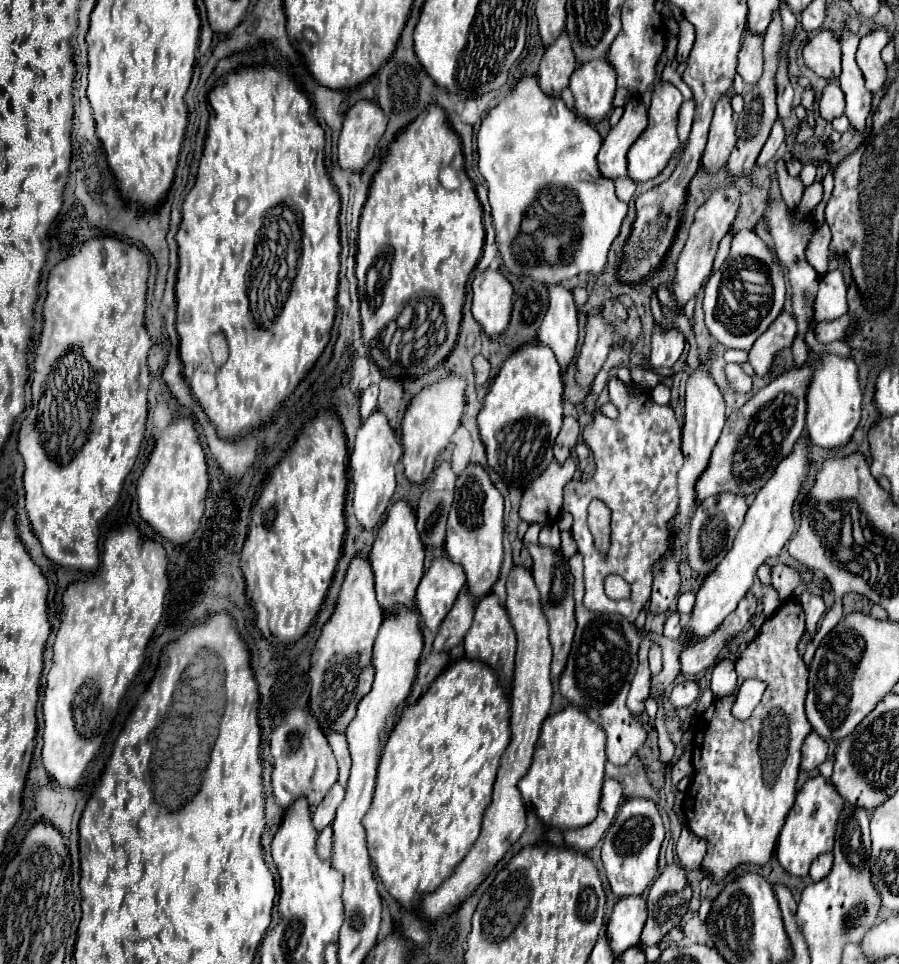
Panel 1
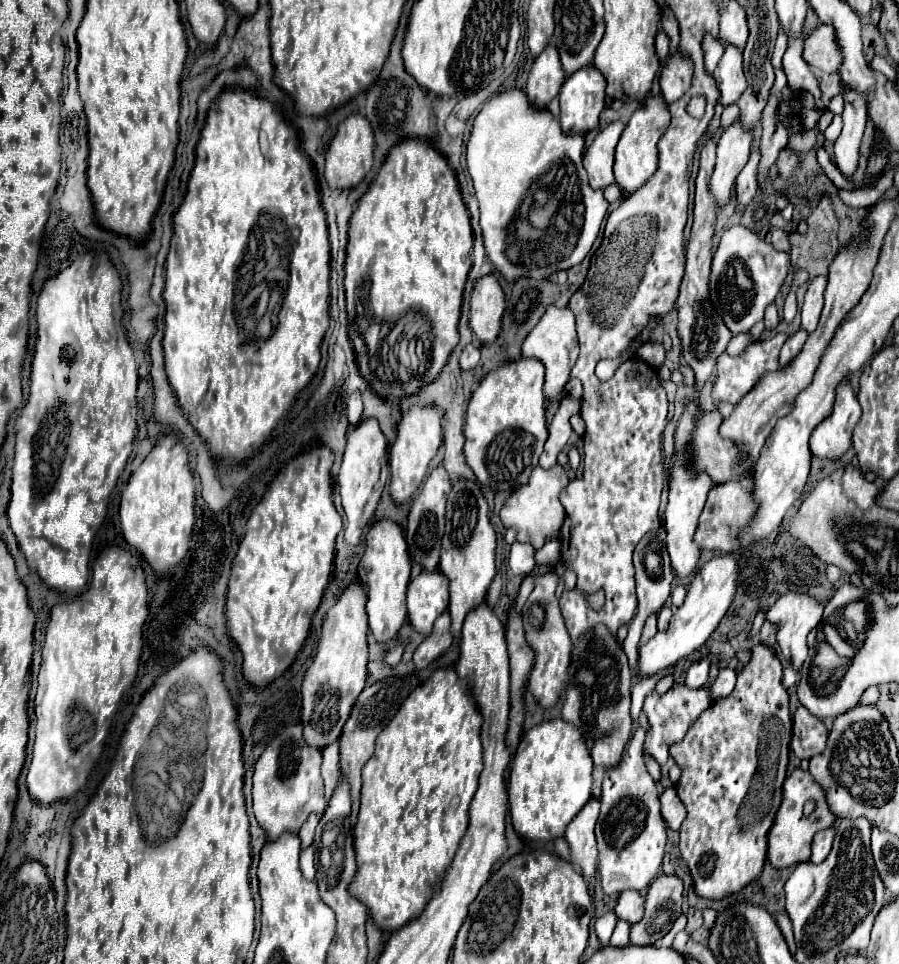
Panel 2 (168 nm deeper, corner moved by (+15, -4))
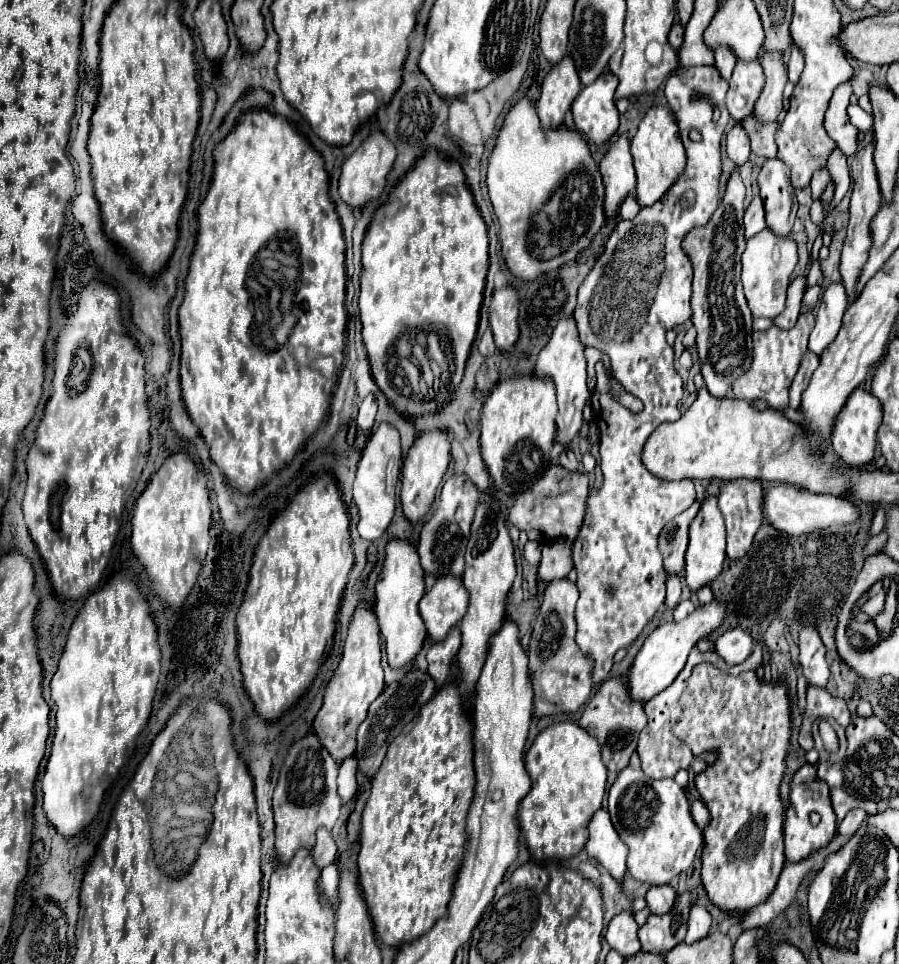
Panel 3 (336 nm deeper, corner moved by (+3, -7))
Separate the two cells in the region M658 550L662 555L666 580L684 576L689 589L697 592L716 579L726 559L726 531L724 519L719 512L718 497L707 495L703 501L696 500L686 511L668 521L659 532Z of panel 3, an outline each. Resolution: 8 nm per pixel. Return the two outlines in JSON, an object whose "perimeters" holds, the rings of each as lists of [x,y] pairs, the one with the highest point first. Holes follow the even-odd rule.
{"perimeters":[[[[707,495],[700,501],[700,508],[688,529],[688,546],[684,556],[685,568],[683,576],[692,592],[697,592],[707,585],[723,570],[726,559],[726,531],[724,519],[719,512],[718,497]]],[[[696,500],[686,511],[676,515],[672,521],[668,521],[659,532],[658,550],[662,555],[666,580],[683,576],[684,556],[688,546],[688,529],[697,516],[699,508],[700,501]]]]}

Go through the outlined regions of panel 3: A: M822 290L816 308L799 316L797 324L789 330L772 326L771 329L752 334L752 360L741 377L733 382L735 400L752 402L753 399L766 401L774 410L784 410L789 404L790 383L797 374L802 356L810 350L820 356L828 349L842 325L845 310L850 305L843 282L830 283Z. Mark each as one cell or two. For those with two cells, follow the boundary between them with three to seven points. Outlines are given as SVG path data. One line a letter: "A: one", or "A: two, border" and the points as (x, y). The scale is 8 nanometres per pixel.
A: two, border (813, 311), (815, 324), (807, 340), (808, 349)

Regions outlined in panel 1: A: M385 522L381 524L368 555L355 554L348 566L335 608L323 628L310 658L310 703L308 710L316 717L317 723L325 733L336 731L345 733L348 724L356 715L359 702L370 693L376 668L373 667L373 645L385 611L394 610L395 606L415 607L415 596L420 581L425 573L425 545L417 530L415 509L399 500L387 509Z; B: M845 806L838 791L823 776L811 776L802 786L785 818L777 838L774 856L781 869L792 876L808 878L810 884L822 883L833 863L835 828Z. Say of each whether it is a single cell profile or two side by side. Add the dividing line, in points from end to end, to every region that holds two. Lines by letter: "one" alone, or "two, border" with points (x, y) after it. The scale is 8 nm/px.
A: two, border (366, 556), (373, 574), (375, 600), (384, 611)
B: two, border (831, 852), (819, 855), (812, 862), (809, 867), (808, 877)

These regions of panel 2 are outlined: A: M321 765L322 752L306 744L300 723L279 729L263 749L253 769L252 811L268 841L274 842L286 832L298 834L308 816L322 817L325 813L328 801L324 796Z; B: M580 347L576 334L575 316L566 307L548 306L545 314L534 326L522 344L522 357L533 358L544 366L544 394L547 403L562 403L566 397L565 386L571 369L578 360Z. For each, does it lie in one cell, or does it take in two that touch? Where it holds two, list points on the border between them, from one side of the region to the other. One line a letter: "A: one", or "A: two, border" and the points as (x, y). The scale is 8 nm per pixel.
A: one
B: one

